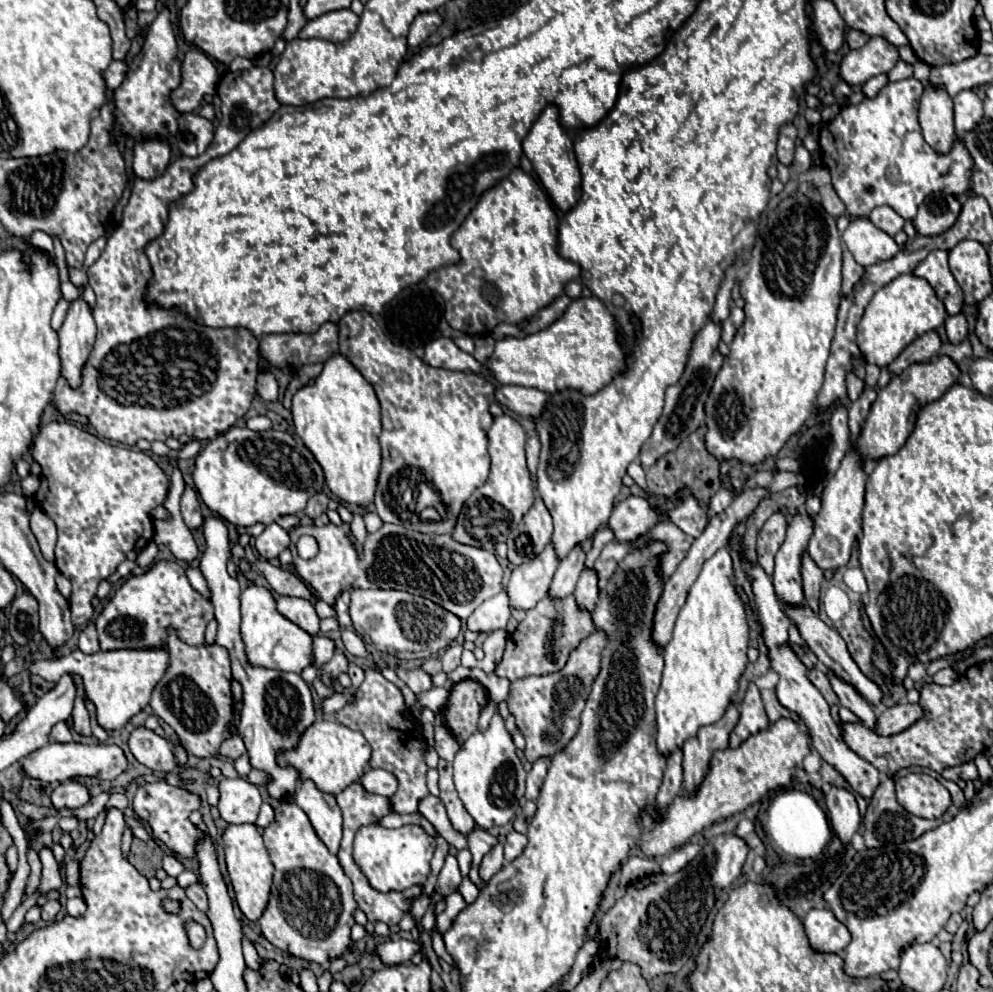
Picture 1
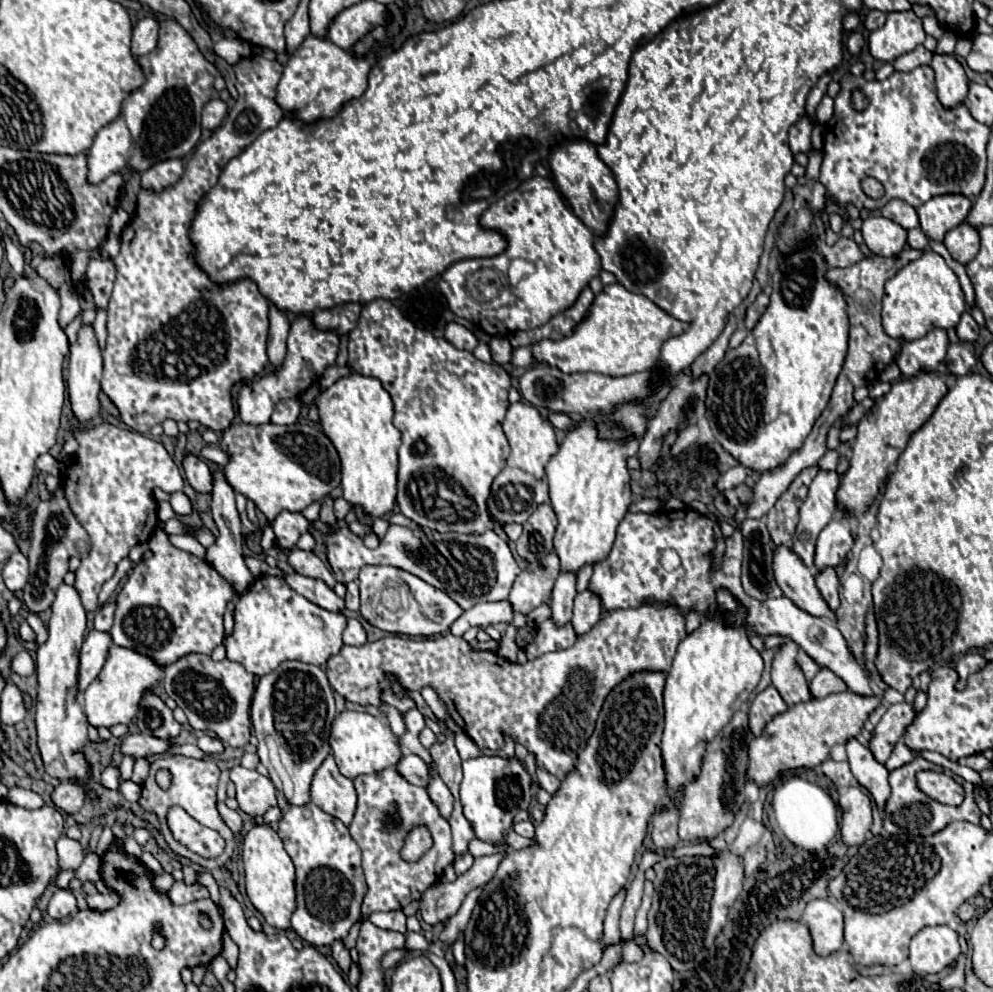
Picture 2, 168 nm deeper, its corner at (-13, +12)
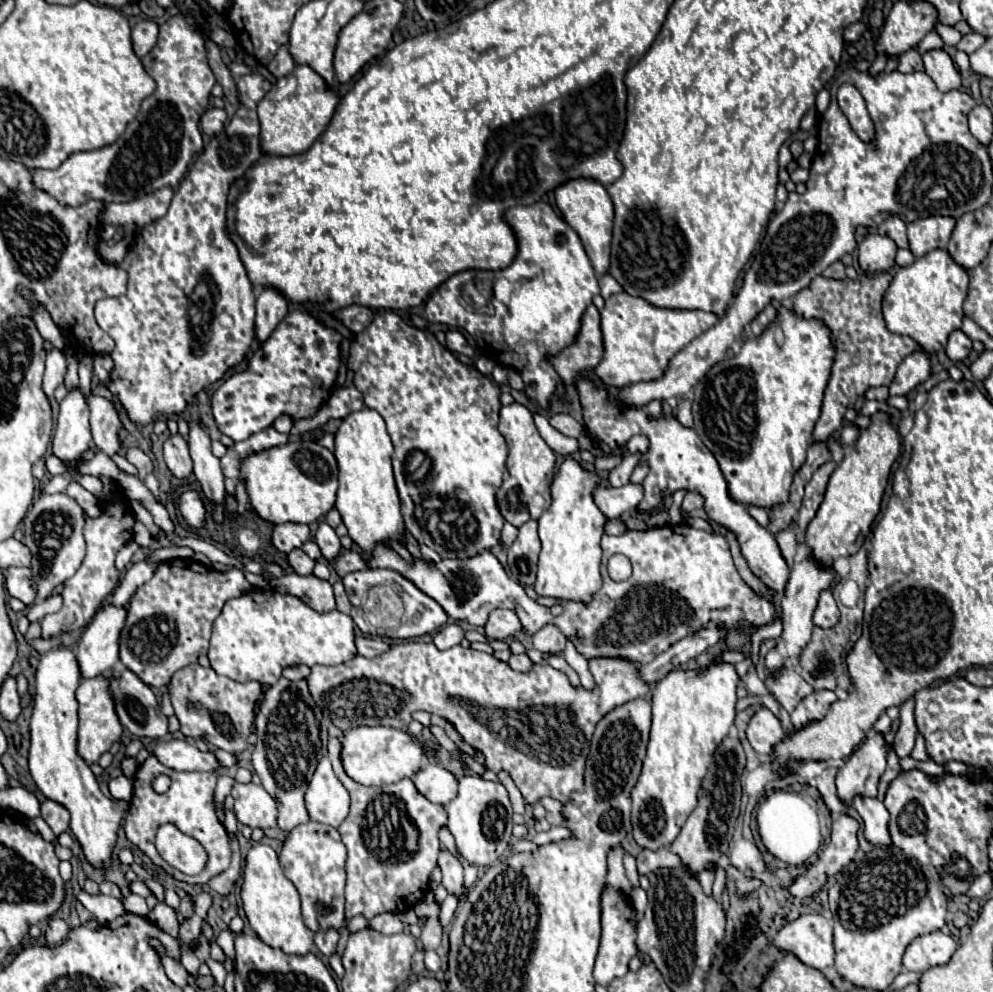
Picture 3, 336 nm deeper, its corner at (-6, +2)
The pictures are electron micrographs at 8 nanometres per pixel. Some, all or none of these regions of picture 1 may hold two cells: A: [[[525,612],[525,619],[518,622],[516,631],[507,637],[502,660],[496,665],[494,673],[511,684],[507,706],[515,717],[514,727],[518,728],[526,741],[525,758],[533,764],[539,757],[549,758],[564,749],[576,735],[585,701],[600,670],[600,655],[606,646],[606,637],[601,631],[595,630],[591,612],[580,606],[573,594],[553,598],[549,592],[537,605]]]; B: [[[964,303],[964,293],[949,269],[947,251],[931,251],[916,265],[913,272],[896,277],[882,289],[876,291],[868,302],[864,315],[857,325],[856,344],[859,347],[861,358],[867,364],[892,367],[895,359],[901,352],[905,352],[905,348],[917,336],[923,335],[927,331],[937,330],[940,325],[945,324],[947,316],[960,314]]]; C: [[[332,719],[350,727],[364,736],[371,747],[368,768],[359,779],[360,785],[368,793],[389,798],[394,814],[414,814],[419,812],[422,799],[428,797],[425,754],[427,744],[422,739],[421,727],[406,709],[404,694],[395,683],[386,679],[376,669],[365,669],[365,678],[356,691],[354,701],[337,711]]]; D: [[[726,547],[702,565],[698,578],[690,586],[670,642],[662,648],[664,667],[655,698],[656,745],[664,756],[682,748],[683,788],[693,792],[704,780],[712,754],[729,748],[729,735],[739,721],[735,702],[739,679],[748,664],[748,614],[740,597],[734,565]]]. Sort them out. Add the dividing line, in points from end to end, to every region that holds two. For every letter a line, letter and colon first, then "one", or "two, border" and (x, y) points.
A: two, border (595, 630), (568, 656), (565, 664), (559, 670), (549, 674), (523, 676), (510, 683)
B: two, border (912, 273), (920, 276), (929, 284), (935, 292), (935, 296), (943, 304), (947, 315)
C: two, border (368, 767), (384, 768), (395, 776), (397, 787), (389, 798)
D: two, border (734, 700), (727, 706), (718, 720), (702, 725), (682, 747)

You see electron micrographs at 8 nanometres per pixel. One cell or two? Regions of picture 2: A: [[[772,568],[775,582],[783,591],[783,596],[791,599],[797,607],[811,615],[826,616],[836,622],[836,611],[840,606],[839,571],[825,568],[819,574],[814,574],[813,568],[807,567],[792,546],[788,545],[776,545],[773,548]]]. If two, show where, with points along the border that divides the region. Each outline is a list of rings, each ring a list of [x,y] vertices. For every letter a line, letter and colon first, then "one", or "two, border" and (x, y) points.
A: two, border (816, 574), (816, 589), (824, 602), (835, 612)

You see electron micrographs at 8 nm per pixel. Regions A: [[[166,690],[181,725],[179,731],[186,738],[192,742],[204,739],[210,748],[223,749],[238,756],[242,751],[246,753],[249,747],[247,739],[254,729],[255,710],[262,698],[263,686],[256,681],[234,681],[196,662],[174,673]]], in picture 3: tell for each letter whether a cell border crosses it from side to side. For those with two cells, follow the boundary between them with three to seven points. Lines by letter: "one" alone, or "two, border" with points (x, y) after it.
A: one

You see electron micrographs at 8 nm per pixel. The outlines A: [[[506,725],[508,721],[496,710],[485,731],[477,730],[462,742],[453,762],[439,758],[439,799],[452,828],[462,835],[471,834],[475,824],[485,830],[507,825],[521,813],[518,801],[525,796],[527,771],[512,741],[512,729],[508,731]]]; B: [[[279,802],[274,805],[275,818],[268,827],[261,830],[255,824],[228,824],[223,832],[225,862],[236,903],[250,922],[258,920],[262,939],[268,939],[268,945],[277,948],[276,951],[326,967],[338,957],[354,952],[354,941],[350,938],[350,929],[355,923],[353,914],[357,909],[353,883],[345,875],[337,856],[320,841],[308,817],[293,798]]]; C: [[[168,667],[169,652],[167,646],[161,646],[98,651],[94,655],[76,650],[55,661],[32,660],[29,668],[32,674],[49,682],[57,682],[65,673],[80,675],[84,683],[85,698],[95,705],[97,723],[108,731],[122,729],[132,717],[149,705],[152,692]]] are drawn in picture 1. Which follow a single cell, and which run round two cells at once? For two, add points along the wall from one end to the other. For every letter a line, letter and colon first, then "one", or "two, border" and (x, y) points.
A: two, border (453, 762), (452, 779), (457, 796), (475, 823)
B: two, border (261, 830), (262, 842), (273, 865), (273, 870), (269, 897), (258, 920)
C: one

